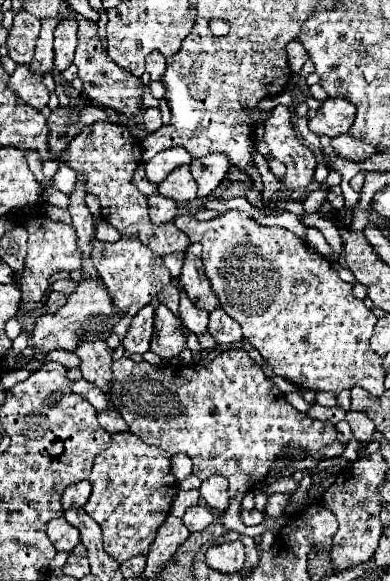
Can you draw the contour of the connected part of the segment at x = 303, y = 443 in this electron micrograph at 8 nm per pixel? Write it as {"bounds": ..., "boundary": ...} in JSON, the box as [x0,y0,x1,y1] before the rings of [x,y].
{"bounds":[111,350,345,496],"boundary":[[[245,350],[221,352],[209,366],[151,366],[147,362],[135,364],[133,360],[113,362],[113,390],[111,404],[121,412],[129,426],[129,432],[139,436],[145,444],[167,450],[169,454],[187,454],[193,460],[195,476],[207,480],[213,474],[229,480],[229,496],[249,492],[259,484],[277,464],[279,454],[285,448],[299,448],[303,452],[323,452],[327,458],[341,456],[345,444],[337,438],[337,430],[331,422],[319,422],[307,414],[297,412],[287,404],[285,394],[255,366]]]}

